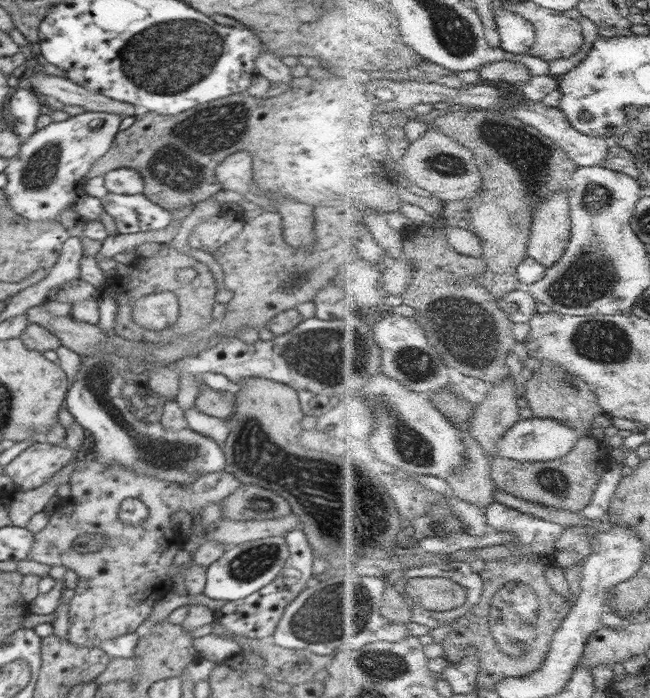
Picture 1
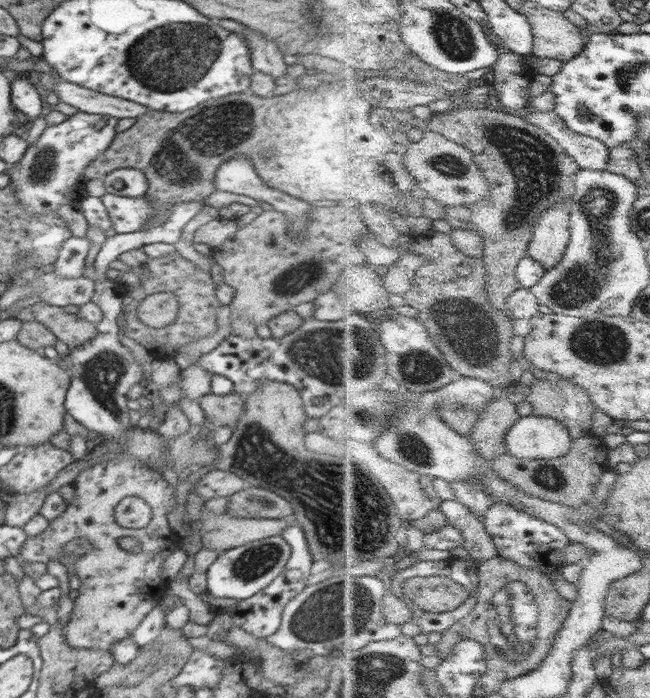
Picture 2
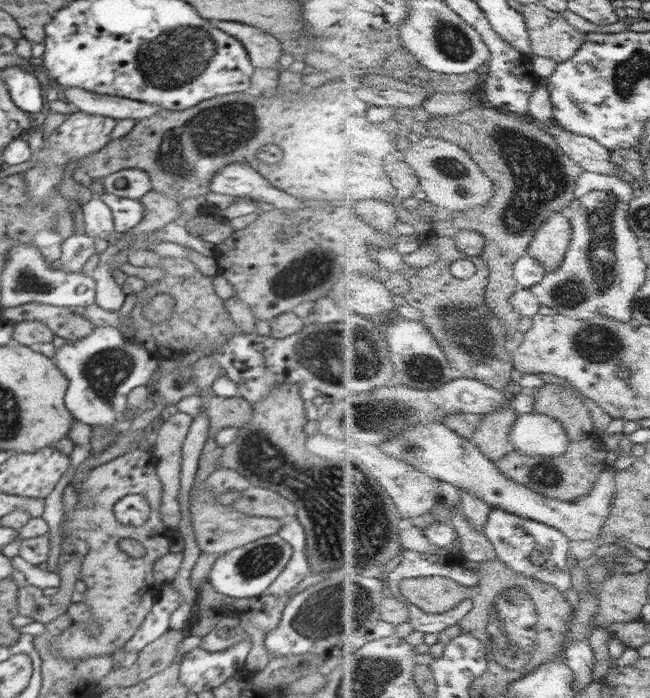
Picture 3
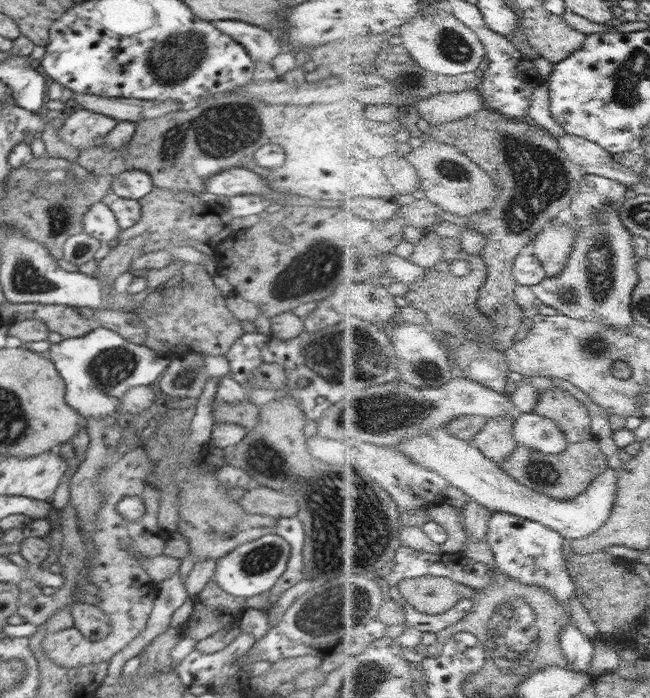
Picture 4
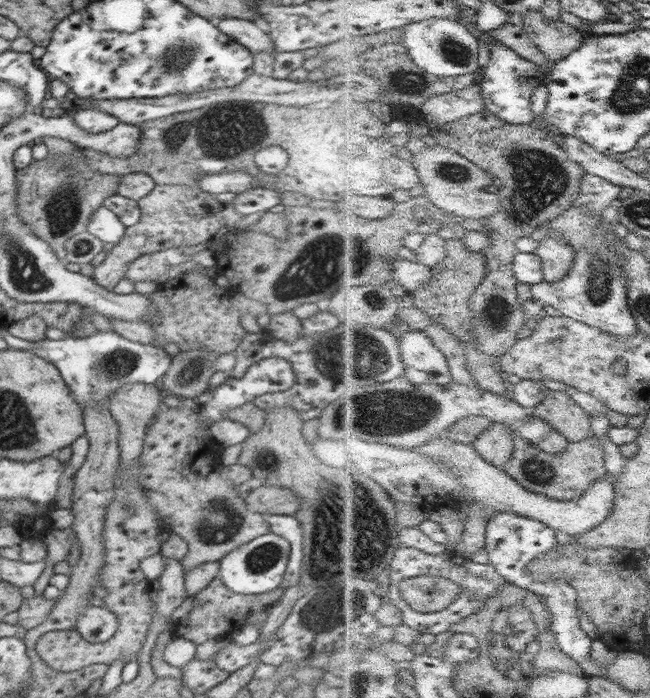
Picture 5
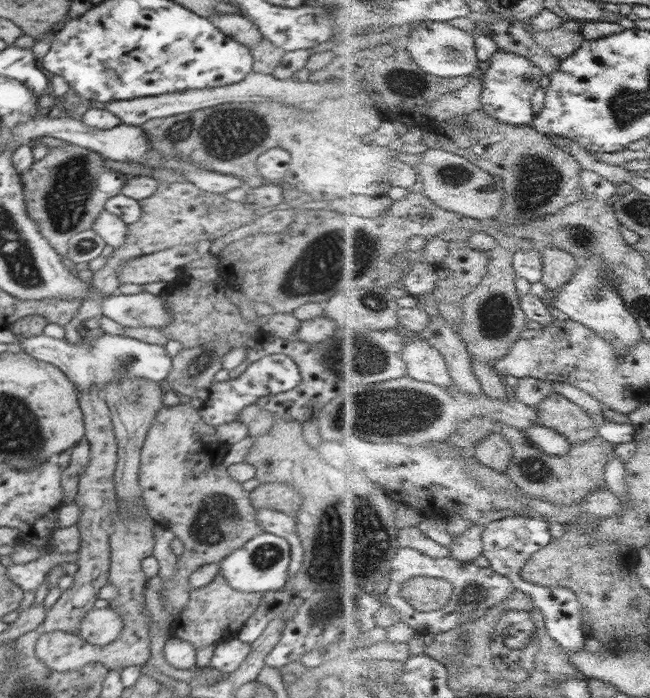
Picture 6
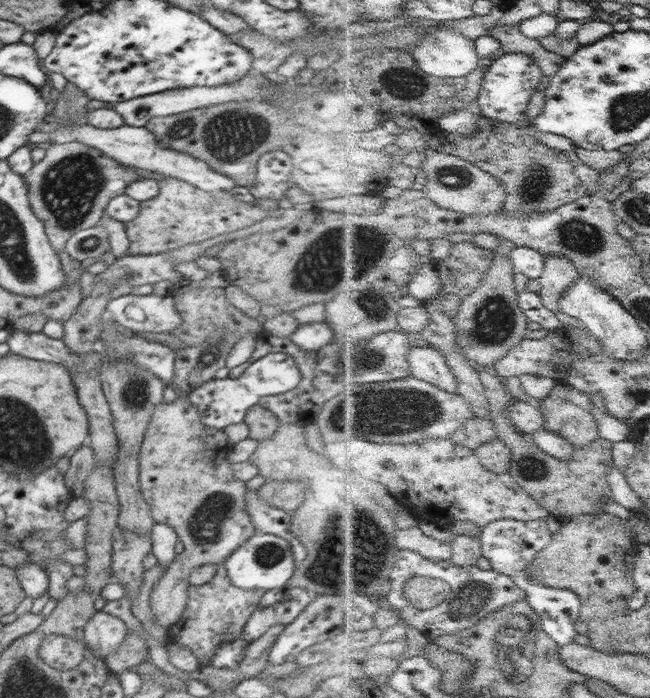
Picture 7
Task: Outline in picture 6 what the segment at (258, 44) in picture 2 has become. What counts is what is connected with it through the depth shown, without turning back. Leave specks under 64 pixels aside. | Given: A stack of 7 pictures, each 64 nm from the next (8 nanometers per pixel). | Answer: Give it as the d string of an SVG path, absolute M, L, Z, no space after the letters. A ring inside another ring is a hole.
M216 13L208 18L224 34L232 37L235 41L248 46L262 41L264 36L250 20L236 13Z

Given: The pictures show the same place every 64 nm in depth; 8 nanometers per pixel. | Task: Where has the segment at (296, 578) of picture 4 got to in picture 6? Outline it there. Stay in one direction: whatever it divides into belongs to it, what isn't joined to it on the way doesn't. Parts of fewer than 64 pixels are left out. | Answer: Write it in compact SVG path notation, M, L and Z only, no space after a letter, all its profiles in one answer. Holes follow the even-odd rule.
M255 509L255 518L264 532L285 538L291 546L289 580L300 570L304 562L304 549L300 536L296 534L296 520L284 512L271 509Z

